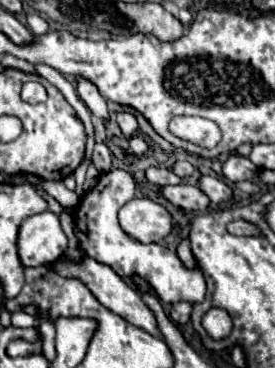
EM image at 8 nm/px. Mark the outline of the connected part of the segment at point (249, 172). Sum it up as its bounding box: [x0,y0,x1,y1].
[222,155,258,183]

